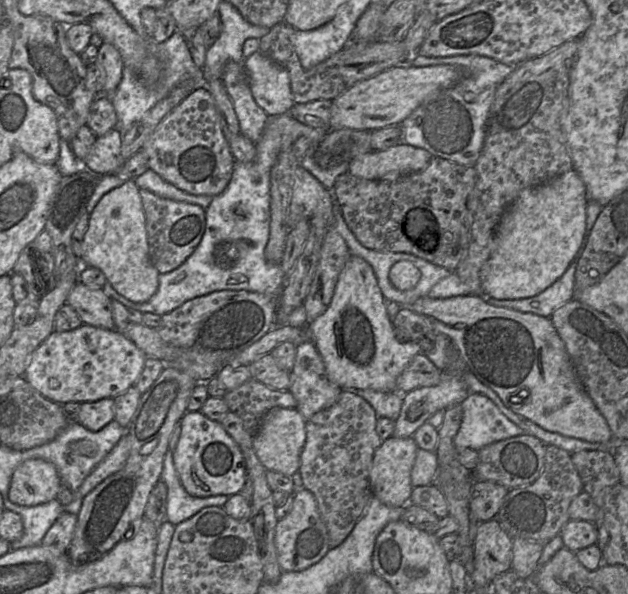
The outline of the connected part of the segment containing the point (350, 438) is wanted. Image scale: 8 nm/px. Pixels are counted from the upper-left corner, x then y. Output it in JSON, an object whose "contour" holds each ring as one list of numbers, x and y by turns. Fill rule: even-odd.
{"contour":[[342,390,331,407,305,422,306,440,298,471,303,487,316,499,330,549,347,538,373,497,369,475,374,453,383,442,376,432,376,422,373,407,351,390]]}

